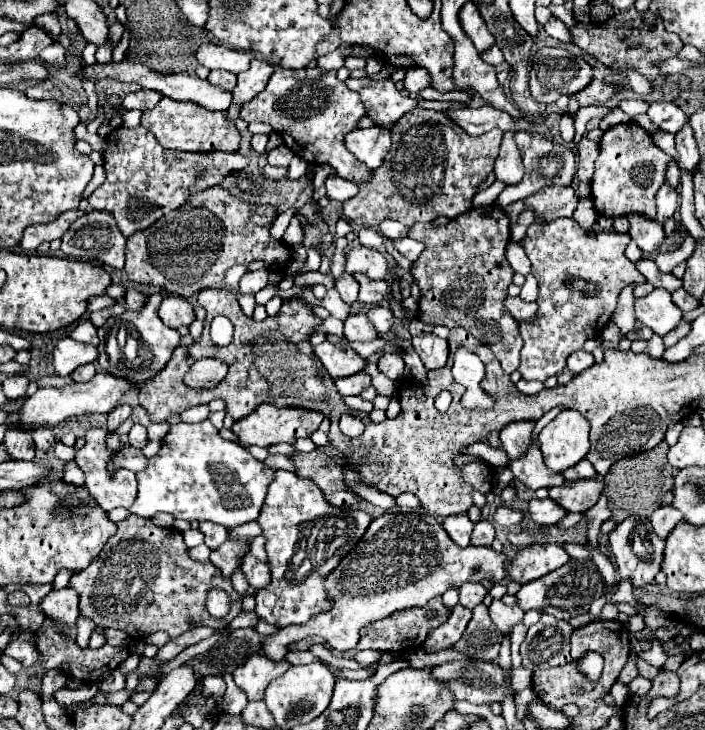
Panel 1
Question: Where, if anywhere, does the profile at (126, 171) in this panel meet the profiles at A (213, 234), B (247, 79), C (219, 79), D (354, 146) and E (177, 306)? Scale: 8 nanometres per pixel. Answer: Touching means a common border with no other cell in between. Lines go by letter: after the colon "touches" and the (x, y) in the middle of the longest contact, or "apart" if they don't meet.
A: touches (172, 210)
B: apart
C: apart
D: apart
E: apart

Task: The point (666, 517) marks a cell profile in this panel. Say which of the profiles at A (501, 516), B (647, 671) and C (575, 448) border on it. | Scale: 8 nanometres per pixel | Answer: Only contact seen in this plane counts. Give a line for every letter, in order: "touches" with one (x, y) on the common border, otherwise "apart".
A: apart
B: apart
C: apart

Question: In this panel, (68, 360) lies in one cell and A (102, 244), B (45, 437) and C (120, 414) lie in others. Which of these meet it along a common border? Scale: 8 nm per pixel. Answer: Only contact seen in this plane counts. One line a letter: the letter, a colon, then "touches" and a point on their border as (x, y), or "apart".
A: apart
B: apart
C: apart

